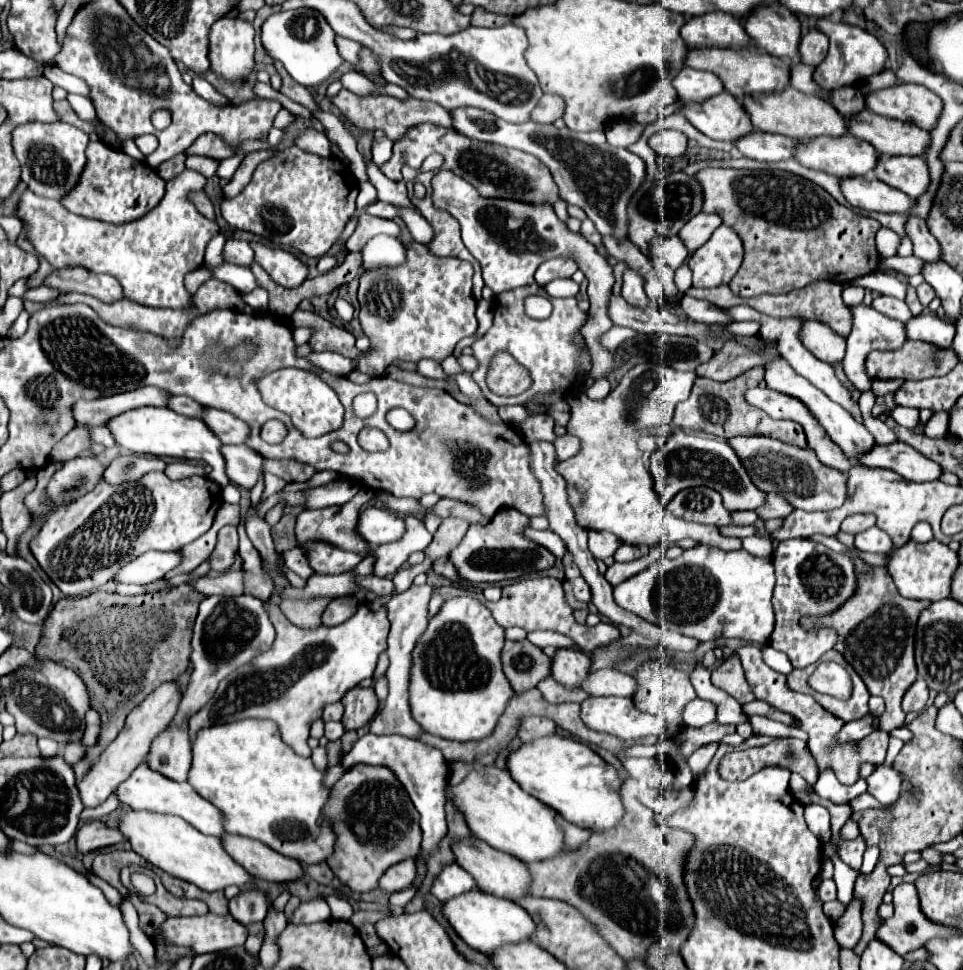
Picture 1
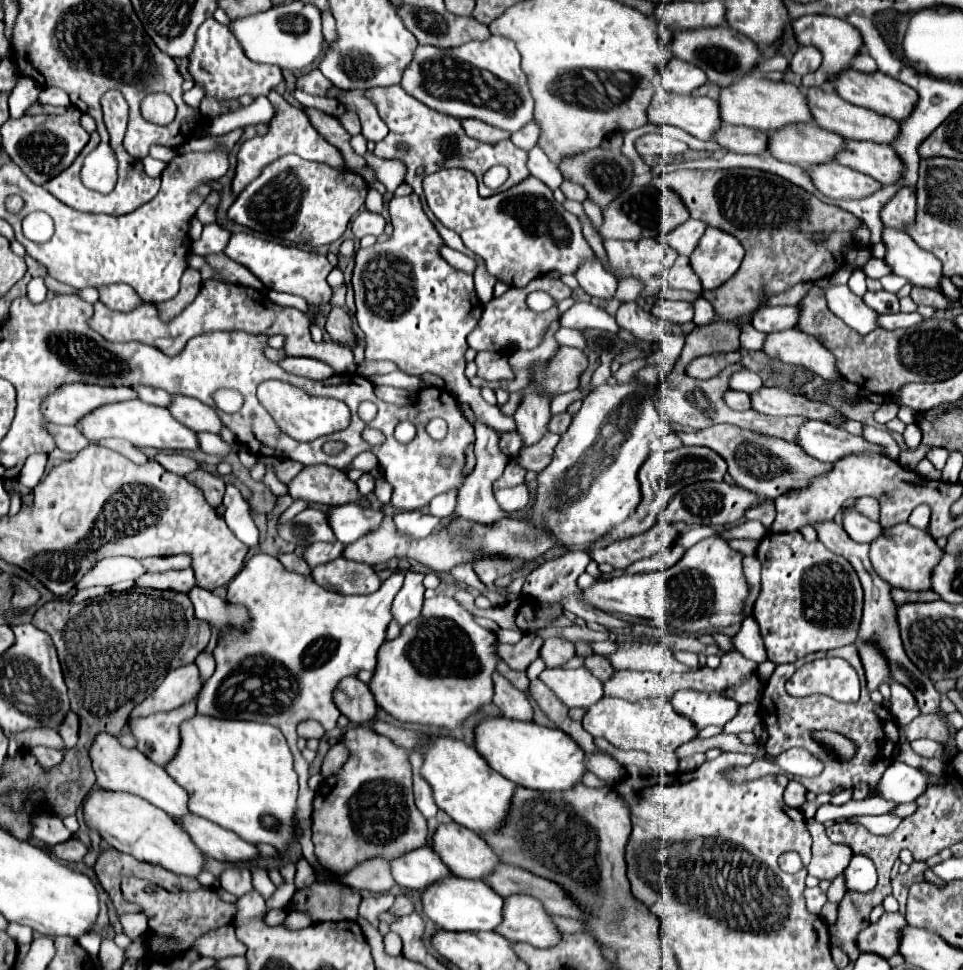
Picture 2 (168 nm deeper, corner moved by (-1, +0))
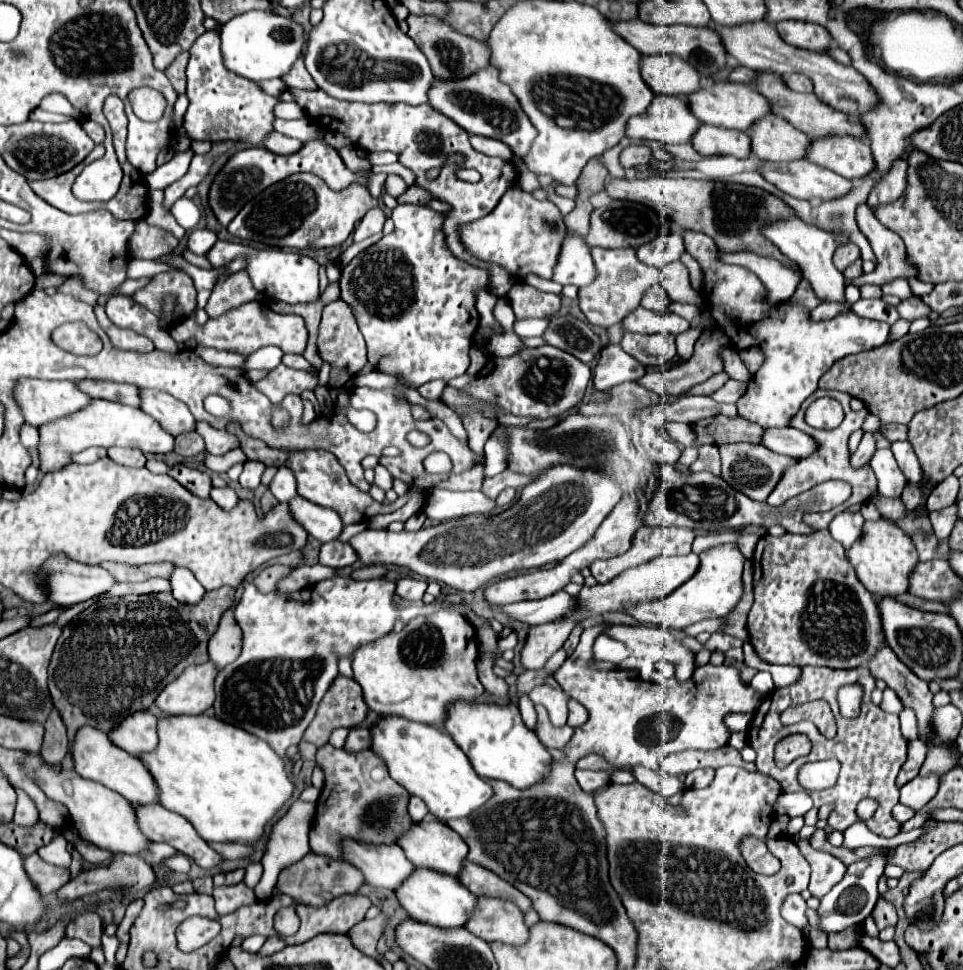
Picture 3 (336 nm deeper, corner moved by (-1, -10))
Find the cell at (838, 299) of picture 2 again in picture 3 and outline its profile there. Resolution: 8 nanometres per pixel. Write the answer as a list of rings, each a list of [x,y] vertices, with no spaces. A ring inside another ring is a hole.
[[[795,216],[791,218],[785,218],[785,220],[775,220],[775,222],[769,222],[765,226],[761,226],[761,234],[771,242],[775,244],[789,260],[797,262],[805,280],[811,282],[815,294],[819,298],[823,298],[825,302],[831,302],[831,300],[837,300],[837,302],[845,302],[843,298],[843,274],[833,266],[831,262],[831,256],[837,248],[837,242],[835,242],[835,236],[831,232],[825,232],[817,226],[811,226]]]

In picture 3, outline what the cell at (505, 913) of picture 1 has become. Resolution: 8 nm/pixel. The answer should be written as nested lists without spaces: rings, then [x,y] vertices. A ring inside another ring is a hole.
[[[415,868],[413,876],[409,876],[409,880],[405,880],[405,884],[401,884],[395,894],[399,904],[407,910],[413,920],[435,924],[439,928],[465,926],[477,902],[477,896],[473,896],[463,884],[459,884],[455,876],[441,876],[441,872],[433,872],[427,868]]]

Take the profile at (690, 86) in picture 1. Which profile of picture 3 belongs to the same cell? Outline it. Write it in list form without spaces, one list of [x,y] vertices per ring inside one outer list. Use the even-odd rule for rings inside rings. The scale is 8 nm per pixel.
[[[643,56],[641,76],[655,94],[687,96],[699,88],[699,74],[677,56]]]

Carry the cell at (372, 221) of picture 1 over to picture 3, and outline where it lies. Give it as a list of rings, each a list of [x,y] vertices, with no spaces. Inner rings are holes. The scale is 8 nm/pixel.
[[[381,208],[369,210],[369,212],[363,216],[363,220],[359,222],[357,230],[353,232],[355,242],[359,242],[359,240],[363,240],[363,238],[367,238],[367,236],[373,236],[373,234],[381,232],[381,230],[383,230],[383,224],[385,224],[385,212],[383,212]]]

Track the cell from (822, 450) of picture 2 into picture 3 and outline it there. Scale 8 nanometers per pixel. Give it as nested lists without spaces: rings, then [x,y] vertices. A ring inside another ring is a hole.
[[[765,428],[759,440],[765,448],[785,454],[791,458],[805,458],[811,456],[817,448],[815,440],[795,428]]]

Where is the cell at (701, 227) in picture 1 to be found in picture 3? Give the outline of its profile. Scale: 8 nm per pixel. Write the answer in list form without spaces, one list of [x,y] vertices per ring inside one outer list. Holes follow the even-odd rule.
[[[675,230],[671,234],[659,236],[659,238],[651,240],[649,244],[643,244],[641,248],[637,248],[637,258],[643,264],[655,266],[655,268],[663,268],[665,264],[679,260],[679,256],[683,252],[685,252],[685,246],[683,246],[681,232]]]

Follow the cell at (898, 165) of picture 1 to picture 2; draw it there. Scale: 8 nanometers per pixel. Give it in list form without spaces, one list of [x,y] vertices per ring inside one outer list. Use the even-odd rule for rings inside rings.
[[[849,140],[849,146],[837,156],[837,162],[871,176],[881,184],[895,184],[903,178],[905,172],[897,152],[891,146],[875,142]]]

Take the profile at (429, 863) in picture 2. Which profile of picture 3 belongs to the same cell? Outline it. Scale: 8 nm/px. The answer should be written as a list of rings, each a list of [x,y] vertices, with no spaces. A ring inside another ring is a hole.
[[[345,838],[341,848],[347,850],[345,862],[359,868],[371,886],[395,890],[415,868],[397,844],[357,844]]]

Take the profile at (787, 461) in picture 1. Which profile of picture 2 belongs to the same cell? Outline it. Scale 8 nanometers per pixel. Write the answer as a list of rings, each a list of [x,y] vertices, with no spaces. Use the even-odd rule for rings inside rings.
[[[717,424],[717,426],[691,432],[691,434],[677,432],[677,436],[681,438],[685,446],[707,446],[715,450],[729,464],[729,474],[737,482],[737,486],[745,490],[753,490],[753,494],[757,496],[777,498],[781,494],[787,494],[789,490],[809,488],[809,482],[811,482],[809,478],[827,474],[831,470],[829,464],[809,458],[809,454],[805,454],[805,450],[801,450],[801,446],[793,442],[749,432],[733,424]]]

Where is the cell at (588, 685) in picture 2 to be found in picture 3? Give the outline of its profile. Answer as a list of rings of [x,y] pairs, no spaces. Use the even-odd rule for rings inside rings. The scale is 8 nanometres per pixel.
[[[541,684],[529,692],[529,698],[535,704],[543,704],[547,708],[553,726],[563,726],[567,722],[567,700],[569,700],[569,696],[563,690],[555,690],[555,688]]]

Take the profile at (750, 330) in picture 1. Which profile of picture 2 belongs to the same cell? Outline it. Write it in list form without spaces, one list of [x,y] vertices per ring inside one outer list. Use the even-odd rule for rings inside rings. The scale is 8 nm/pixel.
[[[775,306],[775,308],[763,308],[753,316],[753,326],[759,332],[779,332],[787,328],[795,328],[797,324],[797,306]]]

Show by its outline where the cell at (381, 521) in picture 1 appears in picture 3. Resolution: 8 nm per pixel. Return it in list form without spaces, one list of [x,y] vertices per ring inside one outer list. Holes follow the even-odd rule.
[[[301,496],[289,500],[289,512],[297,524],[301,524],[309,536],[317,538],[319,542],[337,540],[339,532],[343,530],[343,522],[335,510],[317,506]]]

